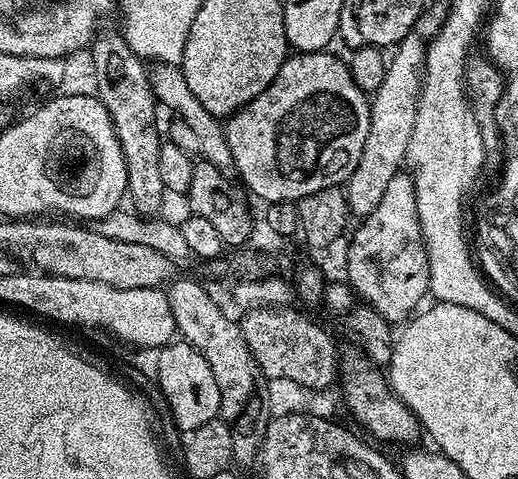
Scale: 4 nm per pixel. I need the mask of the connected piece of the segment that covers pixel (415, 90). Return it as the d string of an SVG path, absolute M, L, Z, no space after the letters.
M417 36L402 40L396 47L397 55L388 59L383 84L371 95L367 140L363 143L359 164L355 164L355 172L351 172L344 187L349 201L349 213L358 219L367 217L375 204L379 204L388 182L396 174L402 173L406 165L405 157L411 144L411 132L415 128L415 112L421 95L421 79L425 72L426 49L426 43L421 43Z

